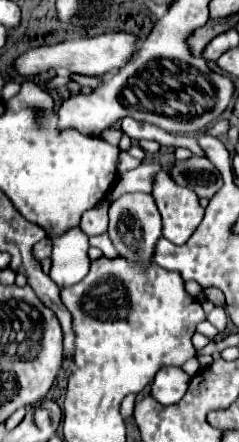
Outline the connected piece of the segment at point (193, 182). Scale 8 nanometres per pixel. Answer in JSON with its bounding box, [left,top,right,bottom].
[168,156,222,198]

